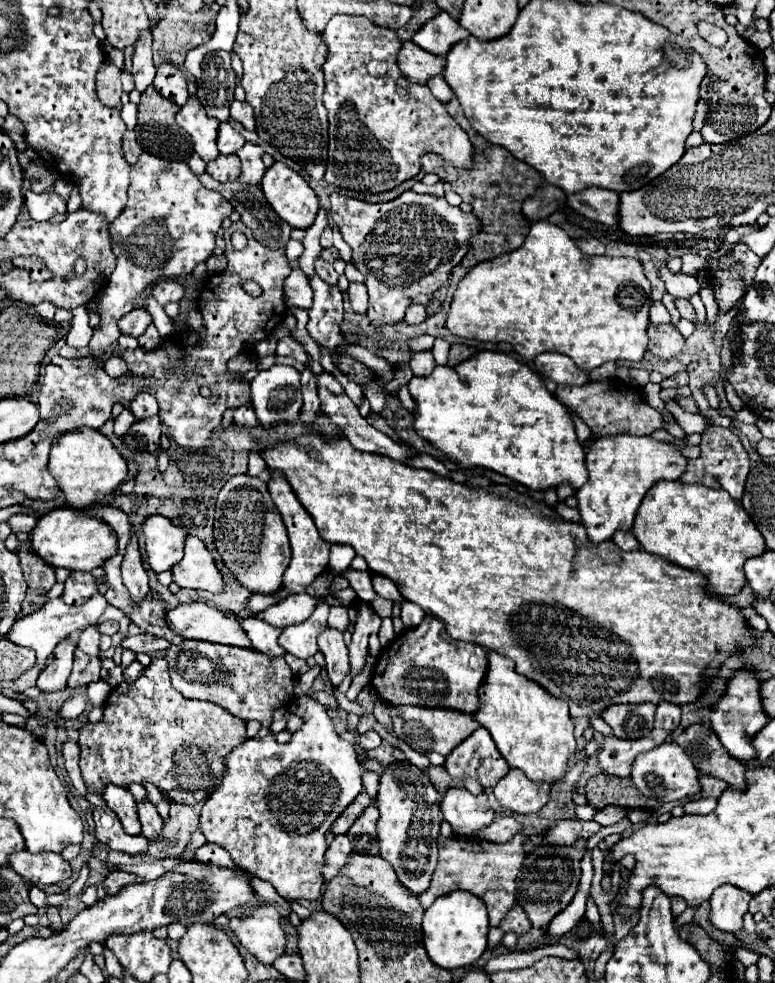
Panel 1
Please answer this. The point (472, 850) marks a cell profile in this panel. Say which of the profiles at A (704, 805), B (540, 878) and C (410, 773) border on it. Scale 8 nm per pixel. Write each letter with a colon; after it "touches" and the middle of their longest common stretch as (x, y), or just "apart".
A: apart
B: touches (515, 879)
C: touches (435, 866)

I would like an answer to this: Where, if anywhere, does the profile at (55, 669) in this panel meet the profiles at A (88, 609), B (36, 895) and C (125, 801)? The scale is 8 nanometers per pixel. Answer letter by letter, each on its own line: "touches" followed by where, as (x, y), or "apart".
A: touches (58, 644)
B: apart
C: apart

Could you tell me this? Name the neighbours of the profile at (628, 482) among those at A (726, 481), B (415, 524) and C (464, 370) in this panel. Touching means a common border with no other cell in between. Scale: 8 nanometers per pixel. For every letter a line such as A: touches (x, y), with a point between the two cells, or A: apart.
A: touches (684, 470)
B: touches (589, 539)
C: touches (585, 468)

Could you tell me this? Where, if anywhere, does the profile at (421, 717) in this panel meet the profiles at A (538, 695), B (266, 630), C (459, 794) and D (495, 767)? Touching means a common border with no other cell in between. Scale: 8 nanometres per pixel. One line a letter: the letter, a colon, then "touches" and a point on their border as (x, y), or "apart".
A: touches (476, 720)
B: apart
C: apart
D: touches (462, 740)

